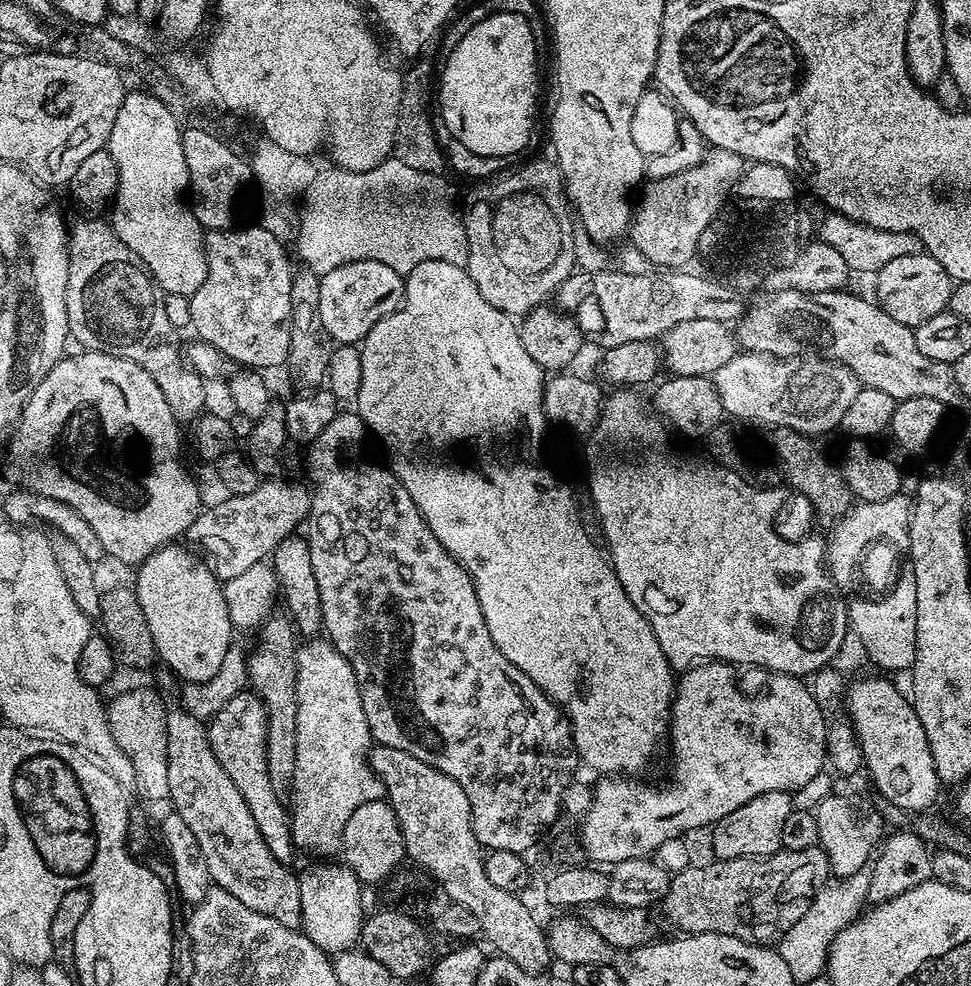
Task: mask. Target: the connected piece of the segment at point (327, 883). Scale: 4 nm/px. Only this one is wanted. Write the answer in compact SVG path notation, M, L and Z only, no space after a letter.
M316 862L300 872L299 906L301 931L310 938L319 949L329 956L335 956L348 948L355 947L360 939L363 927L361 881L351 868L336 862Z

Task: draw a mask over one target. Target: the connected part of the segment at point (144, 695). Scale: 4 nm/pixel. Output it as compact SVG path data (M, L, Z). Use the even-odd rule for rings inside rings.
M144 688L128 690L112 702L110 700L106 711L111 737L133 763L139 789L154 800L165 801L168 793L164 791L164 777L169 777L165 726L167 709L159 700L161 697L155 691L152 692Z

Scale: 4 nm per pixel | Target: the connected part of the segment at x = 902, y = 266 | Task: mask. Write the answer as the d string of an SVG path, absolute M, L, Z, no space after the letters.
M923 250L914 254L906 254L906 258L893 258L891 262L886 262L886 266L882 266L876 271L874 280L876 280L875 303L879 304L883 312L890 314L890 318L894 318L894 322L902 322L902 326L914 330L918 326L922 326L922 322L927 322L929 318L934 318L934 314L942 314L949 311L948 303L952 297L952 289L954 287L953 278L944 269L942 262L938 262Z

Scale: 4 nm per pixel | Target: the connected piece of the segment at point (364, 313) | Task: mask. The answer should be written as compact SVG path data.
M351 260L320 276L320 285L318 286L318 314L322 314L322 326L335 343L337 340L340 344L353 344L353 346L356 346L363 341L364 335L374 325L400 307L403 298L404 281L401 273L396 272L393 268L386 266L382 262Z

